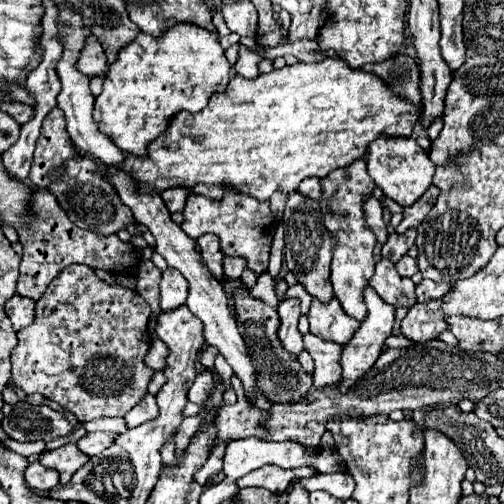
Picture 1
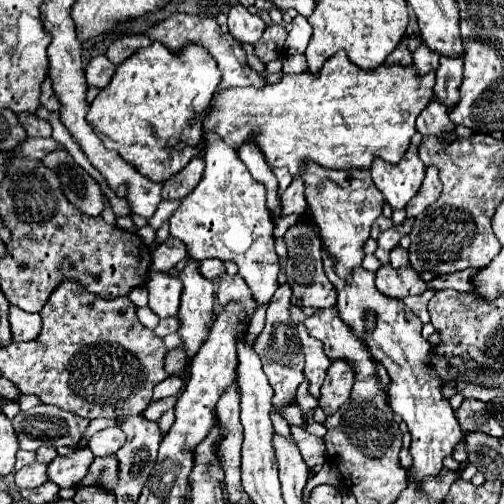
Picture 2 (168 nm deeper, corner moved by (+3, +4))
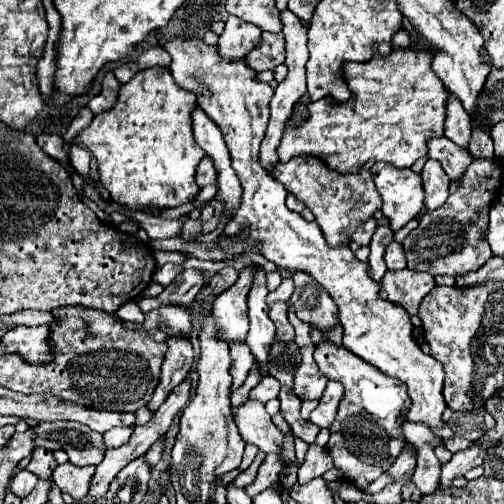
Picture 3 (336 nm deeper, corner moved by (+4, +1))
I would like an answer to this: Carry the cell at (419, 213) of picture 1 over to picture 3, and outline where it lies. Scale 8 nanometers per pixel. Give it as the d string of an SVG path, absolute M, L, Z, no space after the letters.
M427 159L423 171L423 189L425 189L425 205L427 209L439 207L447 199L447 189L449 189L449 177L435 159Z

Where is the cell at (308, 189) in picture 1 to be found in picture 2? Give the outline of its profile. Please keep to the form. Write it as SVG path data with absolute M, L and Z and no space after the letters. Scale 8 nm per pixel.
M294 176L292 184L282 192L280 200L282 200L280 218L288 216L288 214L302 214L302 212L306 212L308 204L306 204L306 196L304 196L304 180L300 176Z

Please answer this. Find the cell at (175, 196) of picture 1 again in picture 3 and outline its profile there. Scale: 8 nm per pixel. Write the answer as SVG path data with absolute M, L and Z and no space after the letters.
M205 155L197 167L197 183L199 183L199 187L205 187L205 185L211 185L215 181L217 181L217 171L215 171L213 159Z

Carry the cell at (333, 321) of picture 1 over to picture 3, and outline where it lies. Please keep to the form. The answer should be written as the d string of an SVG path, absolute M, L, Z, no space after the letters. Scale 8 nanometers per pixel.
M329 341L319 343L315 349L315 361L327 379L339 381L345 387L339 413L329 427L331 437L327 451L333 457L335 467L343 471L345 481L363 491L371 481L383 475L403 451L407 439L401 425L407 419L411 399L399 379L383 375L377 367L371 367L371 363L359 359L345 347L335 347Z

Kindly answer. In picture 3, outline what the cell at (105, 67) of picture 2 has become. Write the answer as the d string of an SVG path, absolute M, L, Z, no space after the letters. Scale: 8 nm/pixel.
M109 71L103 79L103 87L101 87L101 93L97 97L93 97L89 101L89 109L93 111L93 115L99 115L103 111L109 111L115 101L117 101L117 95L119 95L119 87L121 83L117 81L117 77L113 75L113 71Z

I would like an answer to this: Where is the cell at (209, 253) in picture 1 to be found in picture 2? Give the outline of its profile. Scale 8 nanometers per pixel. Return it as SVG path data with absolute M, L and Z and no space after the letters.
M188 258L186 268L178 274L184 282L182 304L180 304L180 336L184 350L192 358L208 336L214 314L214 282L204 278L198 270L200 262Z

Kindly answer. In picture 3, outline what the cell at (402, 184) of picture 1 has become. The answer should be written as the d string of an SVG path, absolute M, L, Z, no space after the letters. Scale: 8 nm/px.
M381 161L371 167L371 175L383 201L381 211L389 219L389 227L393 231L399 231L421 213L425 207L421 175L411 169L395 169Z

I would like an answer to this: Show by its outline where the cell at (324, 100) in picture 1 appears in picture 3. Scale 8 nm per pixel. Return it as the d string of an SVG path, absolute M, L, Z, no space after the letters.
M373 45L374 55L367 63L347 63L343 65L345 81L353 91L353 97L347 103L335 105L331 99L319 99L309 103L309 119L293 129L285 129L279 159L285 163L295 155L315 155L323 159L331 169L339 173L357 173L369 159L385 161L395 165L397 169L409 169L419 157L427 155L427 141L443 135L443 123L447 115L447 95L443 83L431 69L433 49L425 47L407 47L397 49L387 57L381 57L377 45Z

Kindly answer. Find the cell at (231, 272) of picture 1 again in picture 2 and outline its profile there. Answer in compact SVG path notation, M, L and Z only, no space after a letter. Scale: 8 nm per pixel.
M216 258L202 260L200 262L200 272L204 272L204 276L208 276L210 280L216 280L218 276L222 276L226 272L226 266L224 266L222 260L216 260Z

